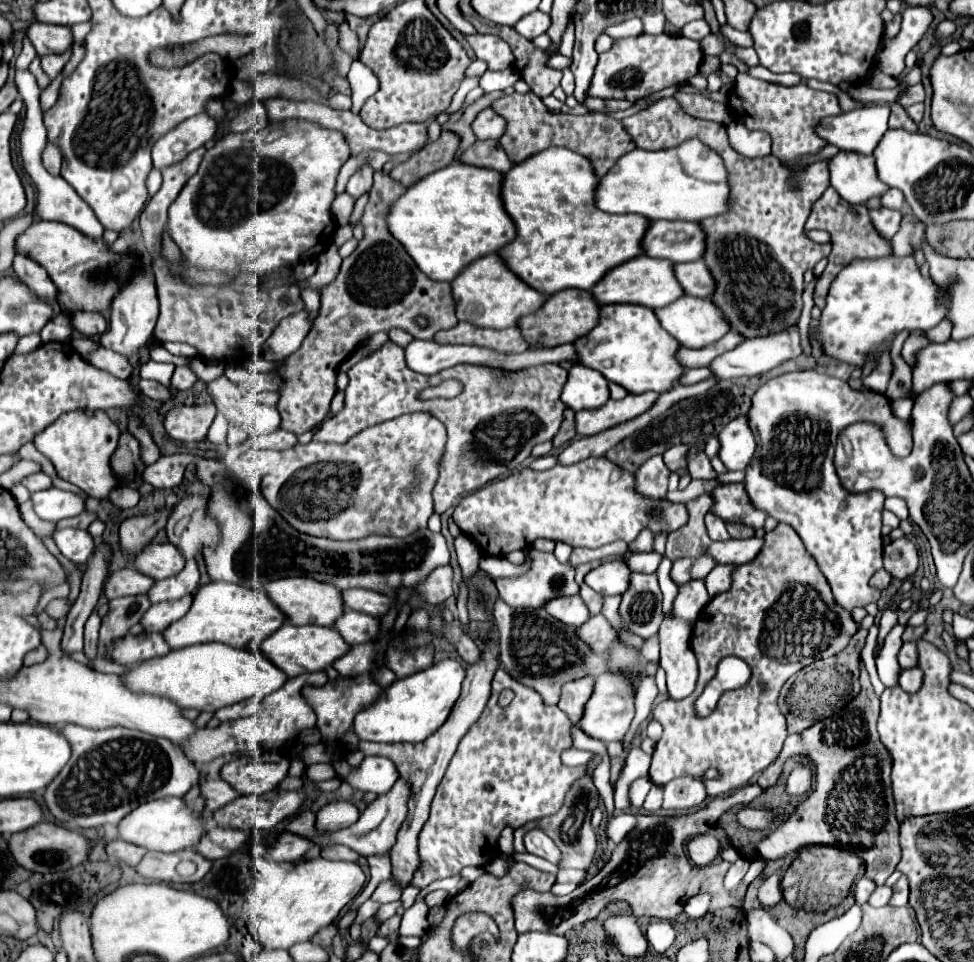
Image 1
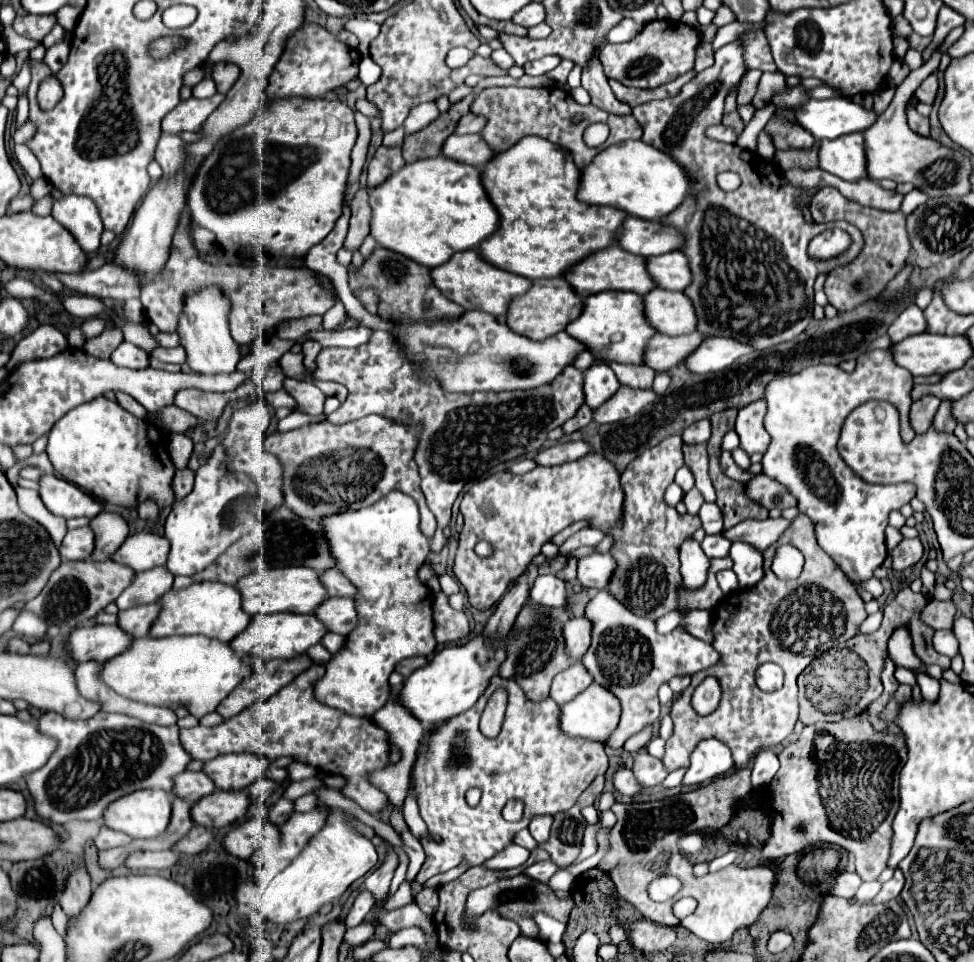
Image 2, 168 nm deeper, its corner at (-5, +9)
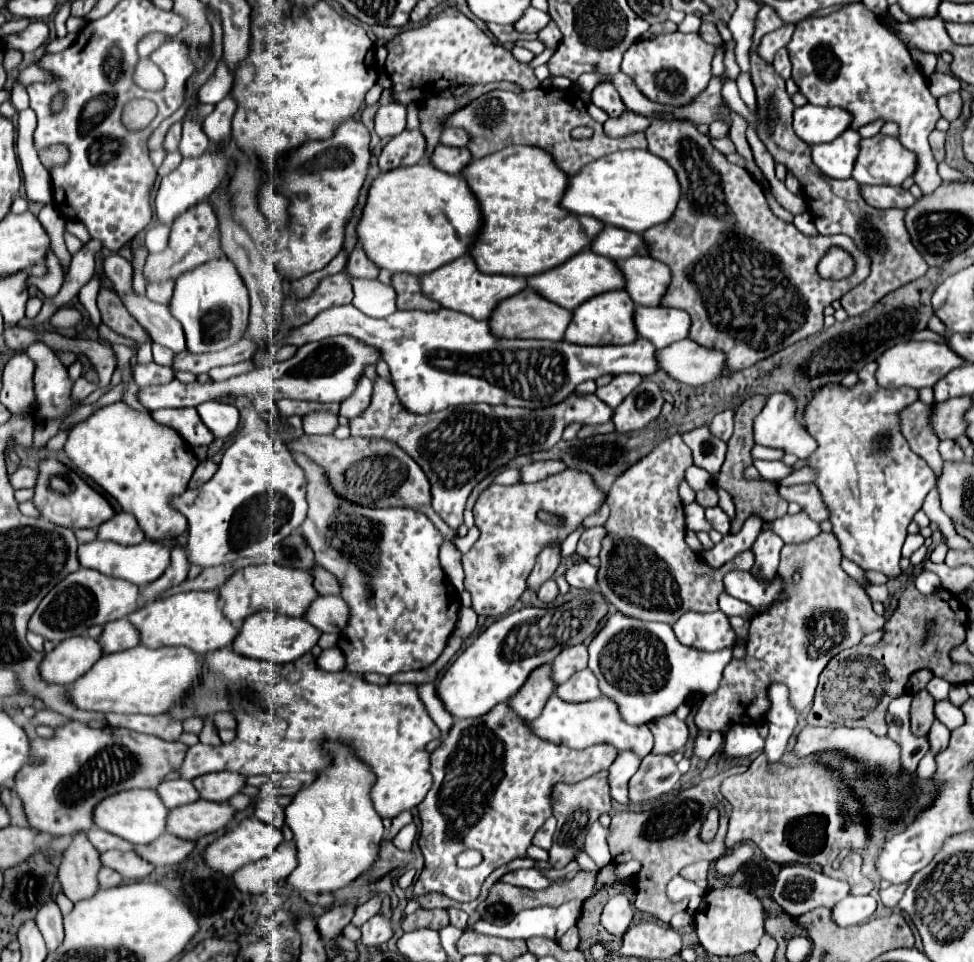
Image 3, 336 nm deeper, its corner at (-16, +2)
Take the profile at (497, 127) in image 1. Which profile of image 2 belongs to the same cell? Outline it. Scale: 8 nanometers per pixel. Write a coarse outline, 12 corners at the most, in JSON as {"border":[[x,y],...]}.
{"border":[[469,112],[459,120],[455,134],[477,134],[485,116]]}

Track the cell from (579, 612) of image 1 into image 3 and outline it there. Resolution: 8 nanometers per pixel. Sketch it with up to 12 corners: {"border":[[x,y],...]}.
{"border":[[554,579],[542,583],[538,599],[552,603],[558,595]]}

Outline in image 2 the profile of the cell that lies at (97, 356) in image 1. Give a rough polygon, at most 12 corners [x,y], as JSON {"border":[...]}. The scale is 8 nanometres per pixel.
{"border":[[131,342],[111,352],[111,362],[123,368],[147,368],[149,356]]}

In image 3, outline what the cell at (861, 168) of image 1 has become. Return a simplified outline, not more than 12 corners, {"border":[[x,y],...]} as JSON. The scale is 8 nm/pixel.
{"border":[[844,131],[832,143],[810,145],[814,165],[848,179],[860,135]]}

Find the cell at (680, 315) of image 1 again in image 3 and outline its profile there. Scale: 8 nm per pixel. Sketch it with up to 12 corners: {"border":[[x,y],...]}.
{"border":[[636,307],[636,333],[656,349],[686,339],[682,309]]}

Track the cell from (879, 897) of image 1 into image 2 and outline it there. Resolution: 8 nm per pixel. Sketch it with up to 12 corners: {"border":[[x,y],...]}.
{"border":[[865,882],[857,890],[857,902],[869,902],[879,894],[881,882]]}

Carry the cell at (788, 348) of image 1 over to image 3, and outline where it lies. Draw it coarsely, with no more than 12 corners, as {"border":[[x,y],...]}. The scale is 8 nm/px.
{"border":[[682,339],[656,351],[656,365],[686,385],[718,379],[724,355]]}

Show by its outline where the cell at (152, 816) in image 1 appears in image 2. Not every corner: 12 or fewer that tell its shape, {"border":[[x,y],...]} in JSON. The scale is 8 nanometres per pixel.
{"border":[[137,790],[109,804],[105,826],[155,838],[169,826],[171,796]]}

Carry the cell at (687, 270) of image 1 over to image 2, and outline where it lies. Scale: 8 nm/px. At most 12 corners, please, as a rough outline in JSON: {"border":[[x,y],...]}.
{"border":[[679,250],[647,258],[657,286],[685,290],[693,282]]}

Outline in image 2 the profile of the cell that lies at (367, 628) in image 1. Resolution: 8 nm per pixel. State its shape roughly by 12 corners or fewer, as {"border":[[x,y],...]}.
{"border":[[327,598],[315,616],[349,636],[359,620],[353,598]]}

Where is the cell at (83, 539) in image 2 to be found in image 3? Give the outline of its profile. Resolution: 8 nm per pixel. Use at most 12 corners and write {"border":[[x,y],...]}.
{"border":[[96,539],[80,545],[82,567],[132,585],[156,581],[170,549]]}

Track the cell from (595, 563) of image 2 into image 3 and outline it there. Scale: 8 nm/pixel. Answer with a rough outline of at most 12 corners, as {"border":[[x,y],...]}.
{"border":[[586,561],[566,569],[564,579],[574,589],[594,589],[596,567]]}

